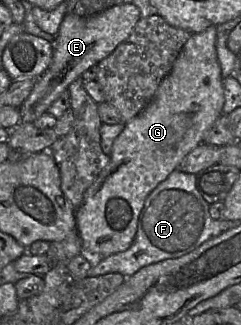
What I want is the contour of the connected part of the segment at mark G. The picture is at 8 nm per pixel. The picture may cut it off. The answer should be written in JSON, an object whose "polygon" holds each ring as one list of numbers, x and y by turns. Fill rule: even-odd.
{"polygon":[[214,25,200,33,191,34,153,99,136,117,125,123,122,132,114,140,110,162,85,191,82,204,75,210,81,251,102,258,128,249,135,238,138,217,146,197,173,170,178,169,187,154,203,143,207,132,223,114,223,77,216,41,217,26]]}

